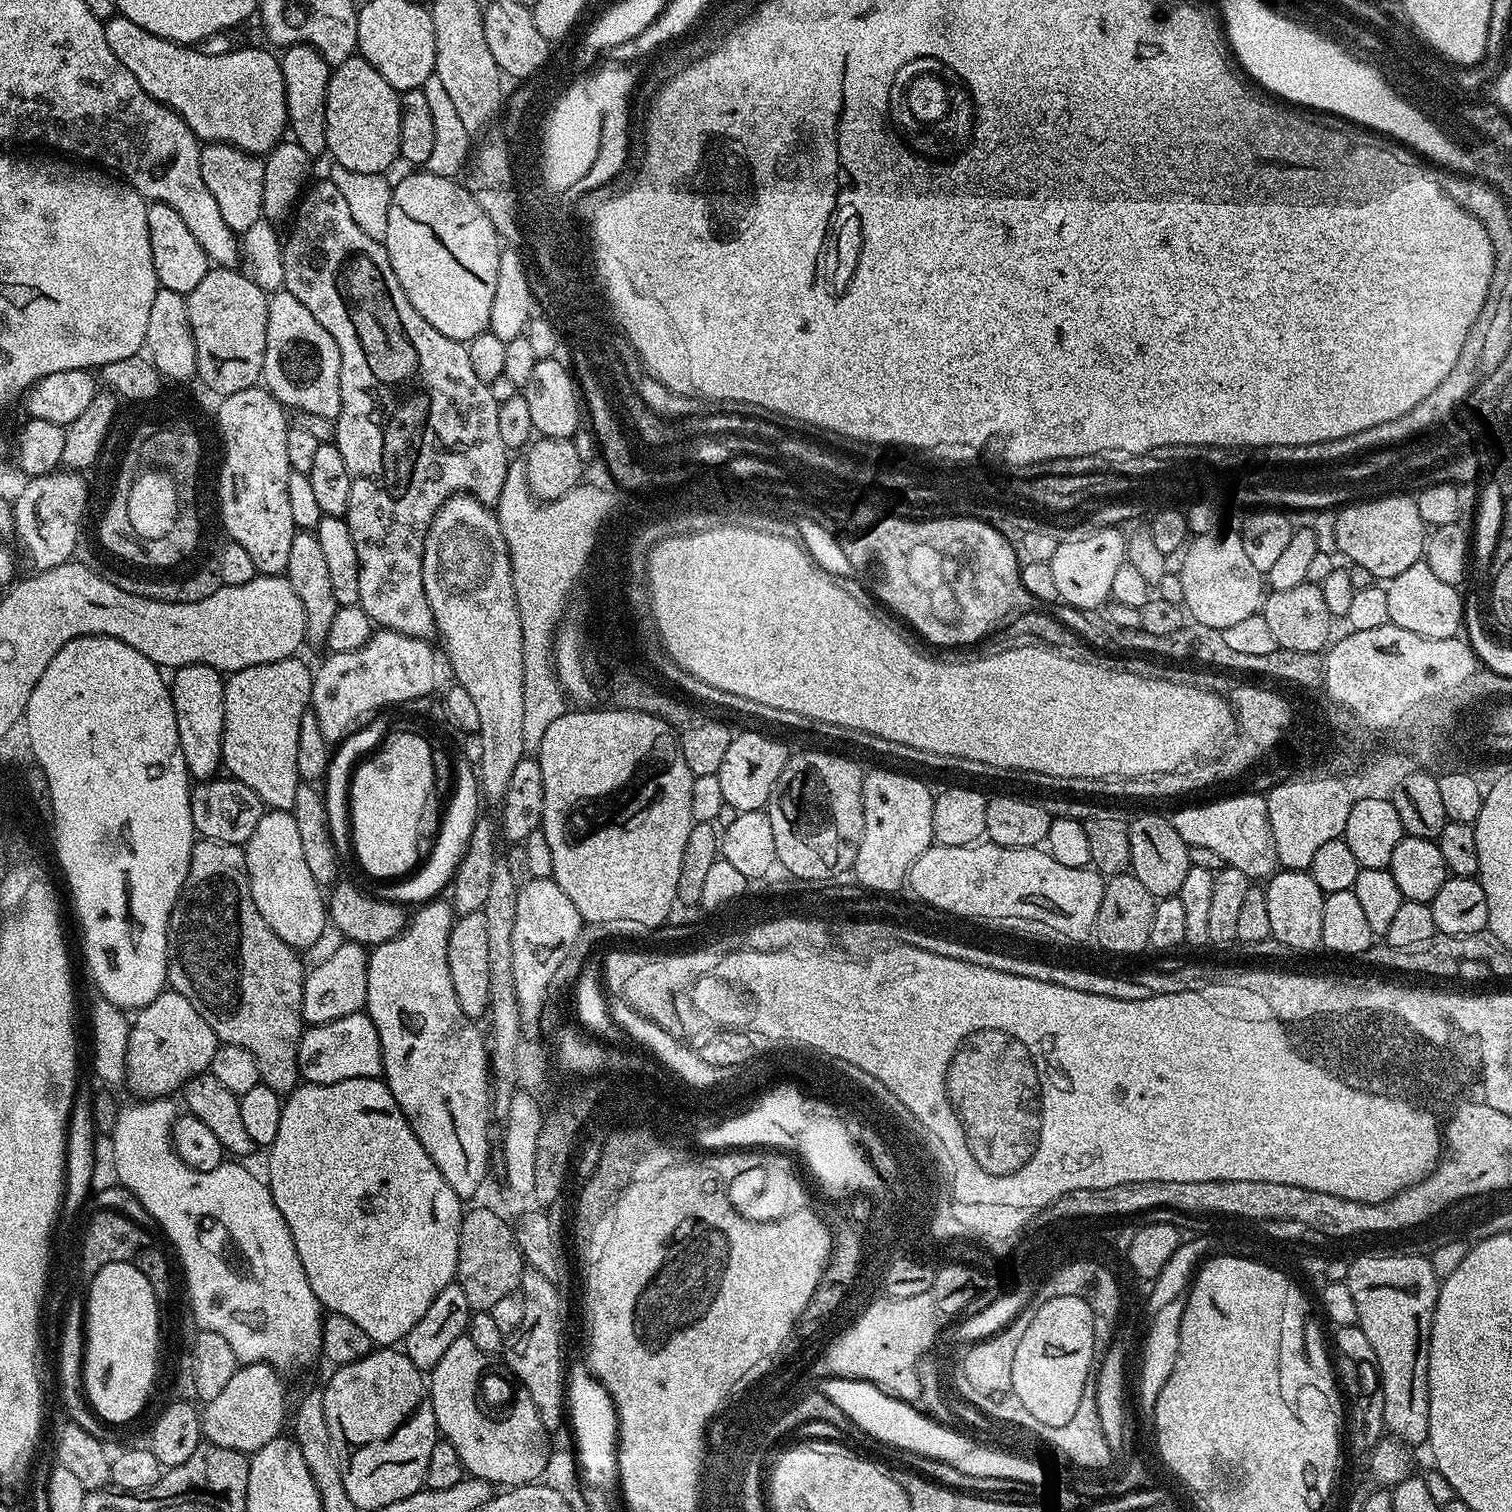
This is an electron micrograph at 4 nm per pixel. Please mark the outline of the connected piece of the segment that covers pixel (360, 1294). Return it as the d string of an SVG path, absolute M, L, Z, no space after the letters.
M350 1078L333 1084L301 1083L293 1092L287 1093L283 1101L282 1122L278 1122L278 1138L270 1146L272 1152L268 1156L268 1176L266 1183L272 1191L278 1210L282 1210L282 1218L286 1218L286 1226L290 1226L290 1234L294 1238L294 1246L298 1250L298 1258L302 1262L302 1270L306 1270L306 1278L310 1282L310 1290L319 1298L321 1305L328 1312L337 1312L350 1318L366 1334L370 1334L373 1345L396 1346L403 1341L404 1335L414 1330L414 1325L426 1310L430 1310L430 1302L438 1298L438 1294L446 1285L456 1278L458 1262L458 1238L460 1237L460 1218L462 1215L461 1197L450 1190L450 1182L442 1178L438 1166L426 1154L422 1142L414 1134L410 1122L402 1114L394 1094L390 1094L387 1083L383 1079Z

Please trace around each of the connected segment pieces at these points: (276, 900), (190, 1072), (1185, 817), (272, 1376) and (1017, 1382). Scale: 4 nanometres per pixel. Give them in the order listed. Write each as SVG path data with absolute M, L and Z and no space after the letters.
M265 811L244 848L244 863L254 906L258 906L270 930L274 930L282 942L297 950L307 950L316 943L330 917L326 911L325 893L320 893L323 892L321 885L316 883L314 874L310 874L306 867L298 822L294 822L291 811Z
M165 990L158 994L158 998L154 998L154 1002L147 1004L145 1008L139 1009L135 1013L134 1019L131 1021L128 1029L128 1049L126 1050L126 1058L124 1059L124 1071L126 1073L126 1084L129 1084L136 1092L141 1092L141 1097L144 1098L168 1098L173 1094L171 1092L179 1093L184 1087L184 1083L192 1076L197 1076L200 1072L209 1071L212 1067L212 1059L218 1047L218 1041L214 1030L210 1030L210 1025L207 1024L206 1018L202 1018L202 1014L198 1014L198 1010L194 1010L193 1004L187 1000L182 994L171 990Z
M1228 796L1213 804L1196 804L1193 808L1180 808L1170 816L1174 830L1190 846L1204 846L1218 854L1223 863L1237 868L1249 881L1260 882L1277 871L1276 843L1268 817L1268 802L1260 796Z
M267 1362L237 1367L234 1378L226 1382L218 1398L203 1405L203 1439L216 1446L226 1446L226 1450L251 1454L281 1435L286 1428L290 1404L288 1408L284 1401L284 1384L280 1381L280 1376L281 1373Z
M1076 1297L1050 1298L1048 1302L1037 1307L1033 1320L1026 1328L1022 1343L1014 1353L1014 1374L1012 1375L1011 1395L1017 1396L1026 1410L1039 1416L1049 1416L1051 1420L1062 1422L1070 1412L1070 1406L1083 1394L1087 1372L1094 1368L1097 1356L1094 1352L1094 1328L1096 1319L1090 1306Z

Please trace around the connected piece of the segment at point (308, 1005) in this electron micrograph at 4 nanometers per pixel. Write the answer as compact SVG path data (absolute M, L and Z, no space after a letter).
M344 940L326 962L313 967L305 975L302 1006L305 1025L334 1022L338 1018L346 1018L346 1014L365 1011L368 953L369 949L365 945Z

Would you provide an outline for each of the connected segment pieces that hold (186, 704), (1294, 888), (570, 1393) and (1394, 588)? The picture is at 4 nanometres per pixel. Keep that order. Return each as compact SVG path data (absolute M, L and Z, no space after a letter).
M191 664L175 669L170 676L170 691L174 718L178 722L178 742L182 746L182 758L186 758L188 775L193 781L203 782L213 779L216 771L221 771L224 755L222 754L222 738L224 737L224 686L226 680L217 668L205 664Z
M1299 868L1277 871L1267 881L1264 893L1266 911L1270 913L1272 940L1277 945L1285 944L1296 952L1312 952L1321 947L1322 906L1326 894L1318 886L1318 882L1314 882L1311 871Z
M585 1366L569 1369L566 1382L566 1412L574 1432L574 1450L583 1481L604 1492L619 1485L619 1420L612 1396Z
M1423 558L1387 581L1386 591L1386 602L1390 605L1389 621L1402 626L1402 630L1418 634L1423 640L1451 640L1465 623L1465 597L1461 589L1450 582L1442 582Z

